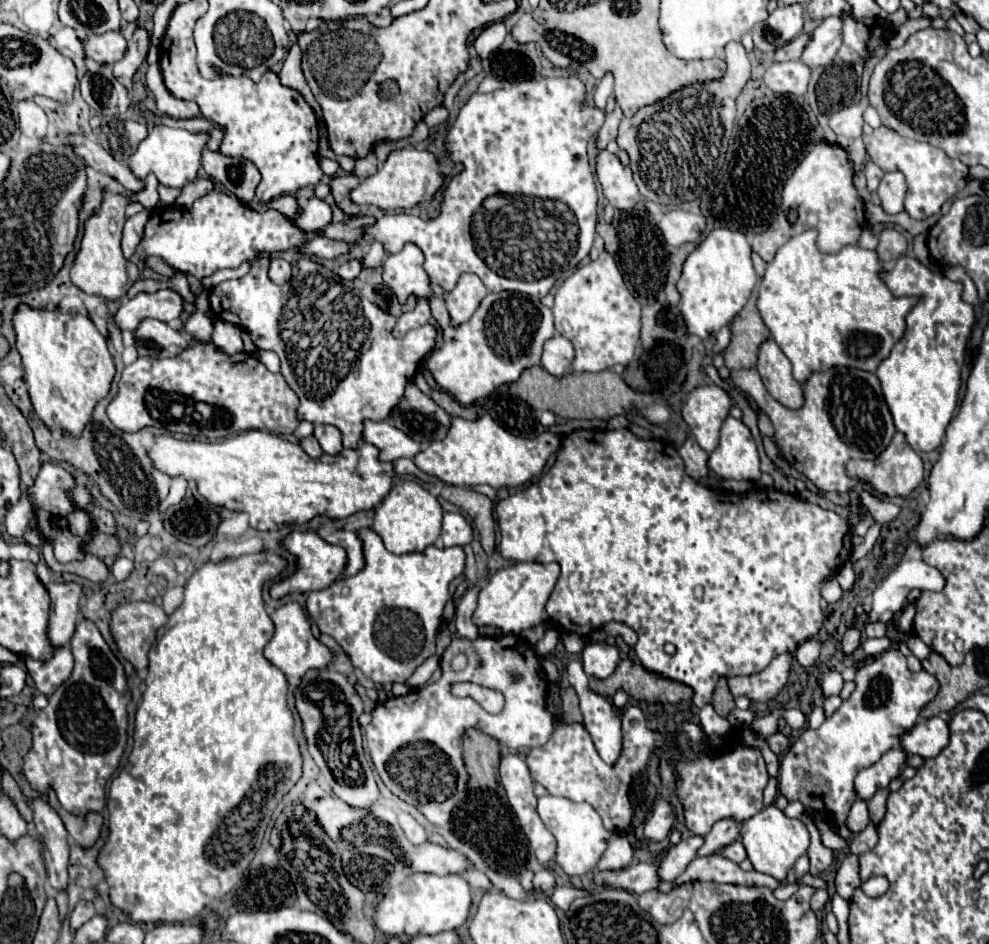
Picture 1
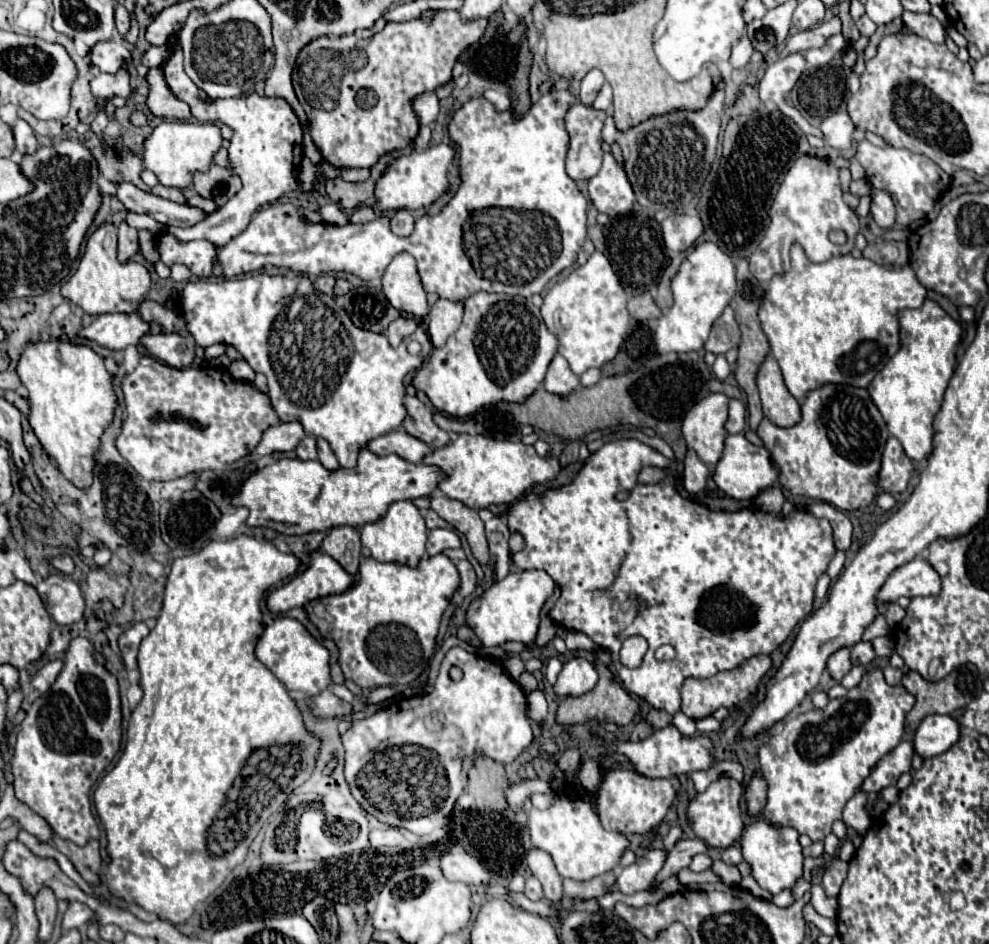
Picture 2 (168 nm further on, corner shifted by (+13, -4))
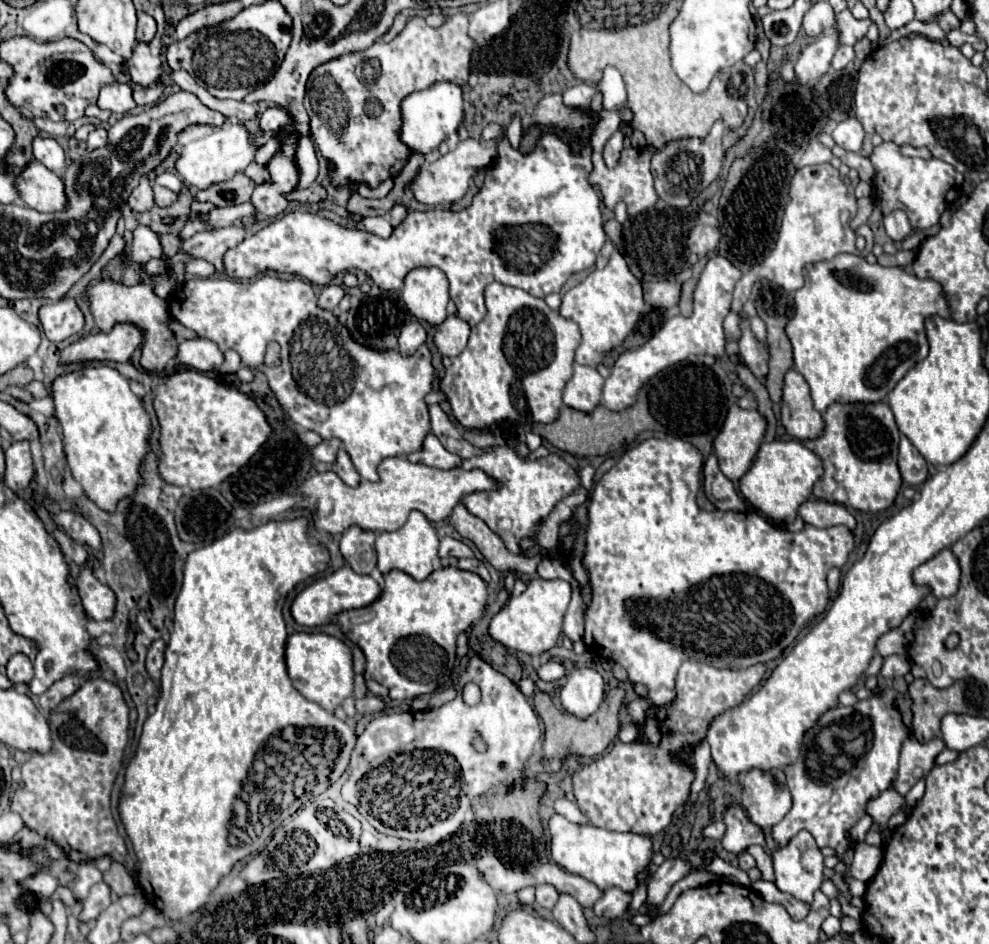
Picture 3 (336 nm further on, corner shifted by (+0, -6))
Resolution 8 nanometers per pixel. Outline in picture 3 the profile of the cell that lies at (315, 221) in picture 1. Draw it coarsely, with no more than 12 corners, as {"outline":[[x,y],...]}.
{"outline":[[380,216],[360,220],[368,232],[380,238],[390,238],[394,230],[386,218]]}

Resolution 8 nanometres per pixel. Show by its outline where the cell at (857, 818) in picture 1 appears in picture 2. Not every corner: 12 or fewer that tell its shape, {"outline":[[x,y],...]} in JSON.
{"outline":[[863,792],[847,802],[843,822],[865,834],[871,820],[867,818]]}

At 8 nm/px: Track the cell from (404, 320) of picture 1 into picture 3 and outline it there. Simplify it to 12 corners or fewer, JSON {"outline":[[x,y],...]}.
{"outline":[[410,322],[398,336],[400,354],[410,356],[426,340],[420,322]]}

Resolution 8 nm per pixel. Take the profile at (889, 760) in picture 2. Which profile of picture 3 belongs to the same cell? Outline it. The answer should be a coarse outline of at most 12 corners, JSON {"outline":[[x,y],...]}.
{"outline":[[906,738],[894,790],[926,778],[944,750],[942,738]]}

